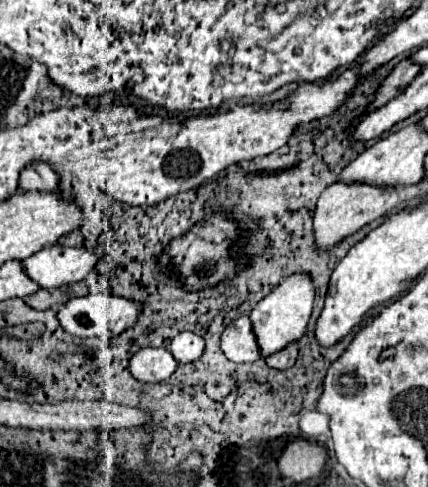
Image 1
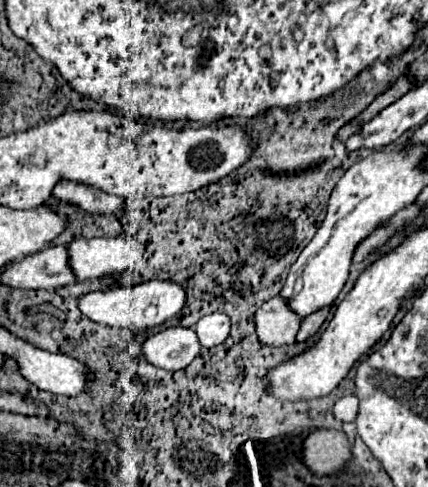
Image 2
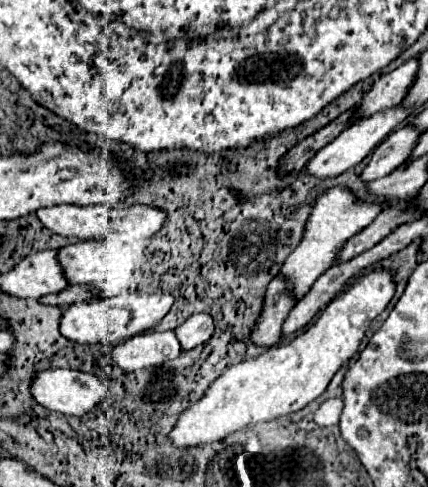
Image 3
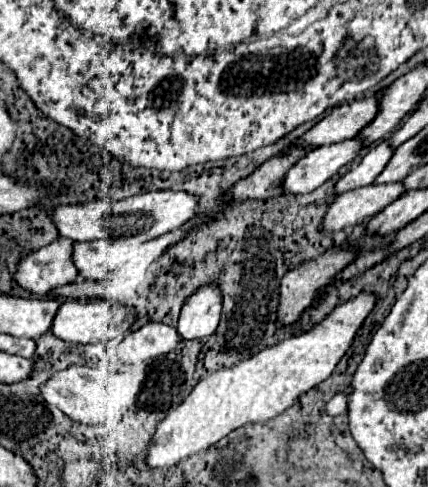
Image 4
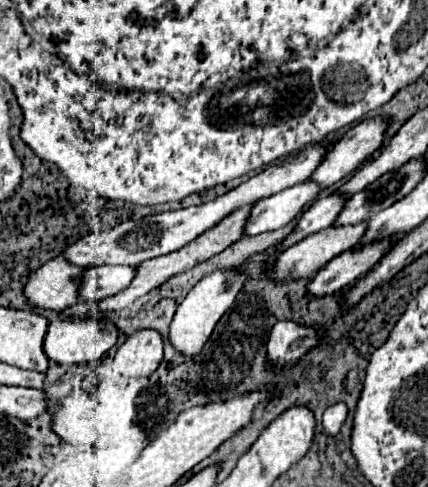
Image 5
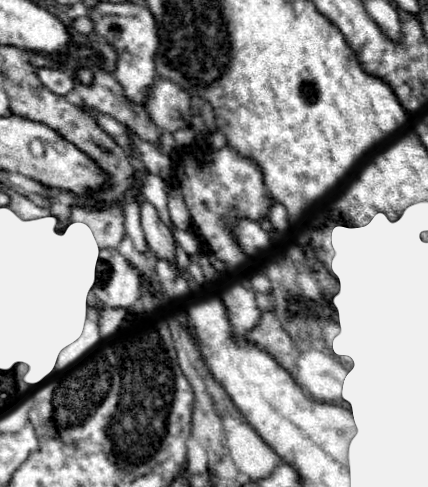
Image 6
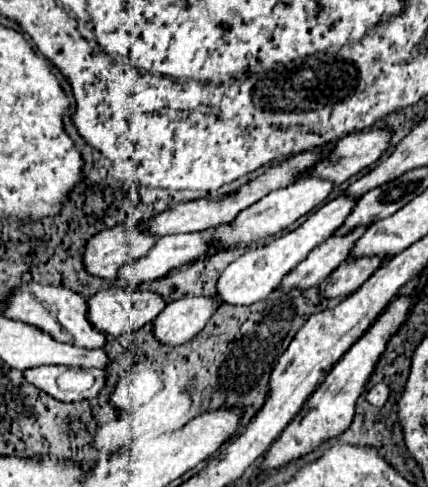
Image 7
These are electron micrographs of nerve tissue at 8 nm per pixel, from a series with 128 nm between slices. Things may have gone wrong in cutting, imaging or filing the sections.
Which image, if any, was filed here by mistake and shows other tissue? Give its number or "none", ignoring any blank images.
6

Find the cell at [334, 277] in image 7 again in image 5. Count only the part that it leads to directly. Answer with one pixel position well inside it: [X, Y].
[347, 269]

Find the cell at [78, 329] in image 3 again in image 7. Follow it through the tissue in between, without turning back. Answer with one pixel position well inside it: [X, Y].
[116, 311]

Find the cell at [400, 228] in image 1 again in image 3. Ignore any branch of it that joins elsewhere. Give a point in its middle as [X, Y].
[287, 378]

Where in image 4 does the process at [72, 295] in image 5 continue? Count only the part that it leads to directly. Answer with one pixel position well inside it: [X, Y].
[41, 272]

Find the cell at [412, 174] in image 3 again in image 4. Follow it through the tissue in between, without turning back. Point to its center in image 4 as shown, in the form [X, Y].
[349, 209]

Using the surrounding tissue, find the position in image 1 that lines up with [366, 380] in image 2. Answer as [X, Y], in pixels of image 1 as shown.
[344, 389]

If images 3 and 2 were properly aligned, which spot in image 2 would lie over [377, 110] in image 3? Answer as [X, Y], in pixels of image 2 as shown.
[401, 101]

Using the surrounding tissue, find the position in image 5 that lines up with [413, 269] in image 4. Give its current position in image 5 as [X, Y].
[402, 293]

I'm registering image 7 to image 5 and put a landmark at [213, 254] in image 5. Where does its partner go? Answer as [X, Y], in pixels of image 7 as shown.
[248, 235]

